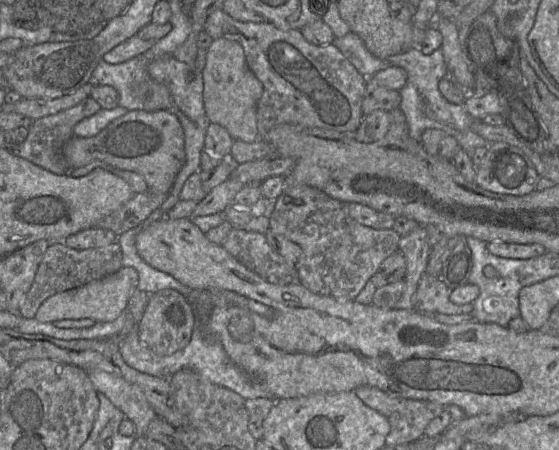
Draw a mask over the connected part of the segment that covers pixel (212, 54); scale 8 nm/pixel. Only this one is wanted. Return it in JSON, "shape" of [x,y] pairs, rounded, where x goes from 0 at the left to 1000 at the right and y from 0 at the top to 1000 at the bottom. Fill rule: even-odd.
{"shape":[[[401,84],[385,87],[370,109],[363,176],[363,236],[374,273],[399,282],[417,311],[454,318],[463,307],[460,229],[470,189],[445,151],[435,104]]]}

